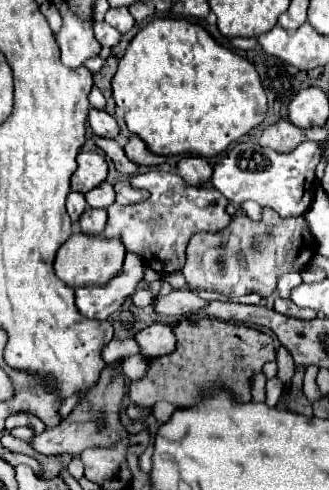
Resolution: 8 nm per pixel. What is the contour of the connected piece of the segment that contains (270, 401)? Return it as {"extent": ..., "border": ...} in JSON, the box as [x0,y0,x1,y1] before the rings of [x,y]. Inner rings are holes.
{"extent":[265,378,283,406],"border":[[[271,378],[271,380],[267,380],[265,394],[267,394],[267,398],[265,398],[265,404],[267,404],[267,406],[275,406],[275,404],[279,402],[281,394],[283,394],[283,384],[281,384],[277,378]]]}

